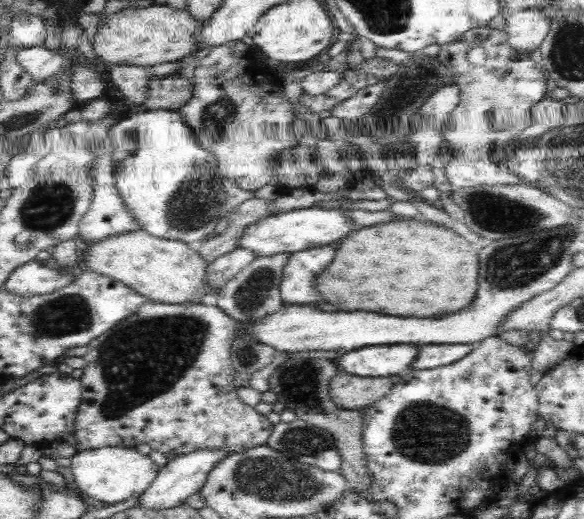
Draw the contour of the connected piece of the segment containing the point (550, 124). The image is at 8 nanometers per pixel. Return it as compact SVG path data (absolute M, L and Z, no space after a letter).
M549 96L543 97L530 109L531 124L517 137L517 140L525 140L525 135L539 135L544 131L554 129L558 120L561 120L561 110L566 102L567 100L553 100Z

